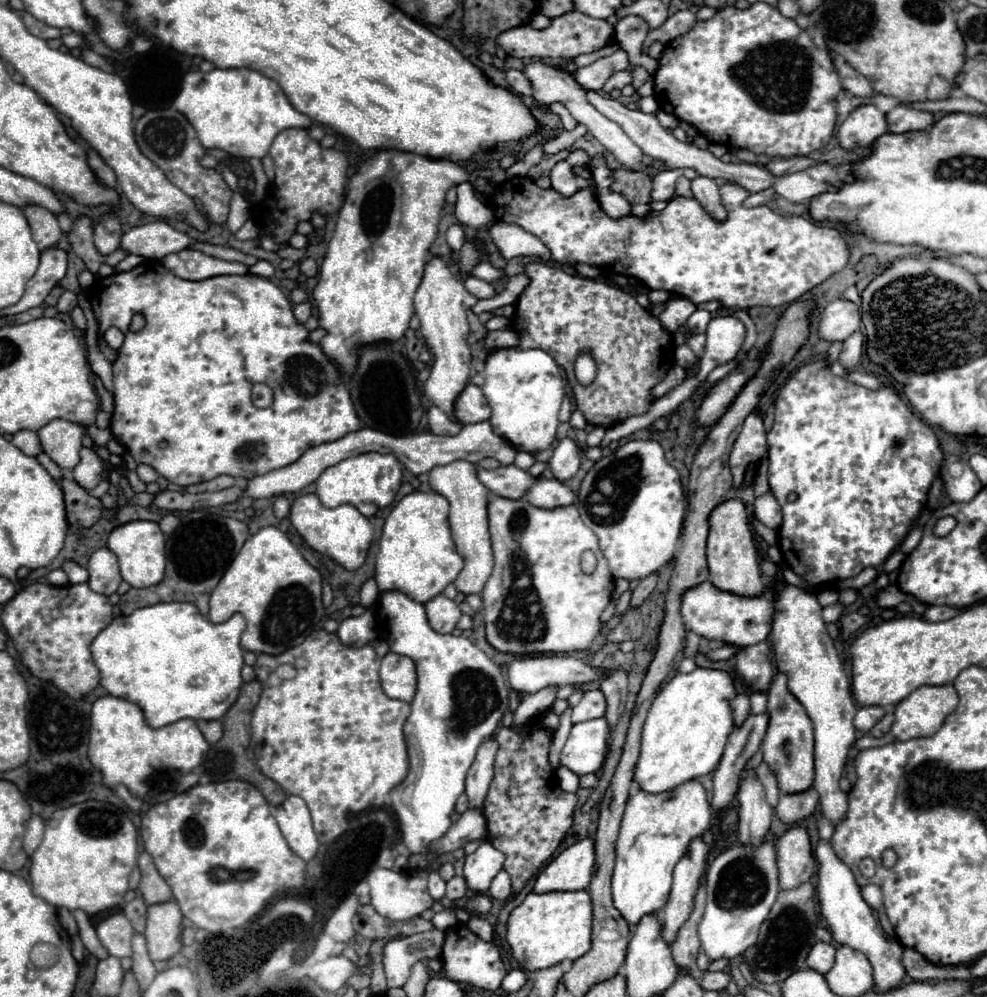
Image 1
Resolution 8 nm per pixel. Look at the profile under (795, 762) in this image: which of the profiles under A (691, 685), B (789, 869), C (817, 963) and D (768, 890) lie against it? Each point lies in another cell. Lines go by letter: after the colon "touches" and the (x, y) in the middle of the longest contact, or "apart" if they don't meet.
A: apart
B: apart
C: apart
D: apart

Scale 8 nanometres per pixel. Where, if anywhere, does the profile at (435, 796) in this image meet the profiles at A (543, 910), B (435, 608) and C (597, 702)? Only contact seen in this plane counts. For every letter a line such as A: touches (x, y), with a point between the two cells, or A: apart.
A: apart
B: touches (430, 624)
C: apart

